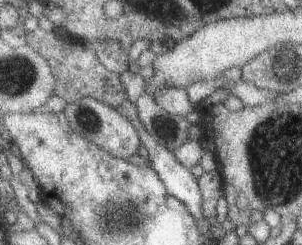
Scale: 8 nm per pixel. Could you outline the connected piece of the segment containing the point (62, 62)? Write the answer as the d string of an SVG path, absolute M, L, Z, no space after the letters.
M40 25L32 31L27 31L26 39L28 44L50 63L57 79L55 95L67 103L75 103L83 97L90 97L119 109L128 100L123 83L119 80L119 73L107 69L93 48L85 48L82 43L74 42L72 39L63 41L57 37L56 32L47 31Z

